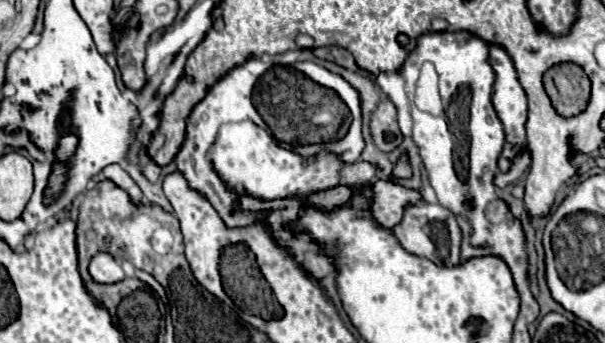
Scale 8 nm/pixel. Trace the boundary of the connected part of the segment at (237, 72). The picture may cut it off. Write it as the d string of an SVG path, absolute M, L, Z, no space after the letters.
M249 57L243 65L237 65L233 67L227 75L223 75L209 91L207 95L203 97L203 101L199 101L189 119L187 119L187 133L185 133L185 141L177 153L177 157L173 159L175 165L177 165L177 171L187 179L189 187L199 191L215 209L217 213L221 215L223 223L229 227L229 229L237 229L237 227L247 227L255 221L259 221L259 217L263 217L265 213L253 213L250 211L241 211L241 209L233 209L235 207L235 201L237 201L237 195L227 191L225 183L219 179L219 175L213 171L211 163L209 163L209 157L207 157L207 151L211 147L211 143L215 141L217 137L217 131L223 123L239 123L243 121L245 117L247 119L253 119L257 125L265 127L263 119L259 117L259 113L255 111L253 107L253 101L251 101L251 91L253 91L253 85L257 81L257 77L261 77L261 73L265 73L265 63L259 59L259 57Z

